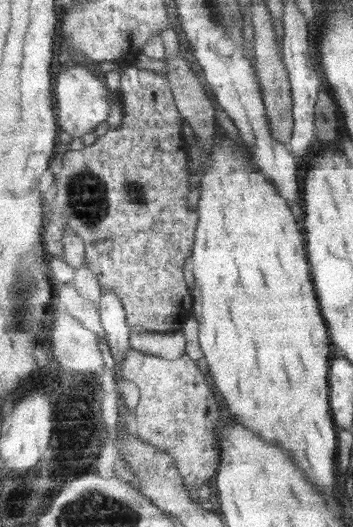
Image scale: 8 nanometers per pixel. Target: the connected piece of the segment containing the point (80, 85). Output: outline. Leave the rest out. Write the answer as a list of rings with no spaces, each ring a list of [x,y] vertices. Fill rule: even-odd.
[[[69,64],[67,72],[61,72],[55,85],[55,98],[59,107],[59,127],[71,136],[82,137],[87,133],[94,133],[95,128],[105,122],[110,115],[111,99],[117,99],[122,106],[118,91],[110,91],[105,83],[97,79],[95,73],[87,68],[77,68],[77,64]]]

